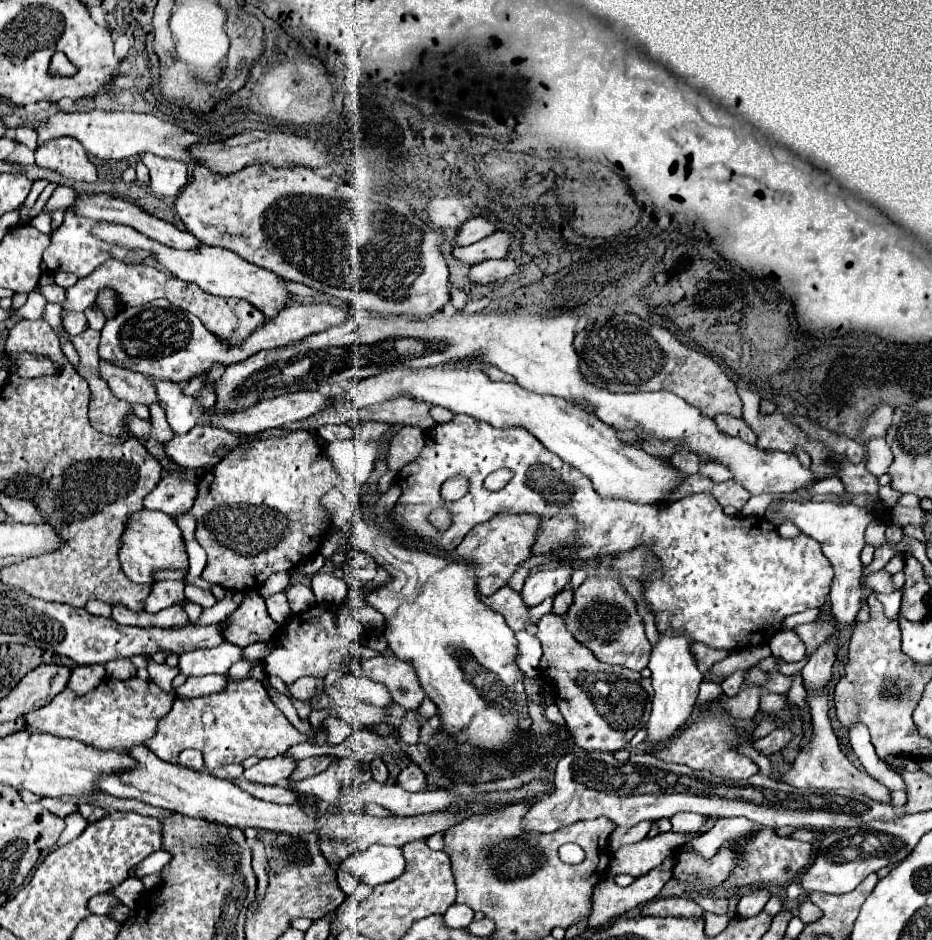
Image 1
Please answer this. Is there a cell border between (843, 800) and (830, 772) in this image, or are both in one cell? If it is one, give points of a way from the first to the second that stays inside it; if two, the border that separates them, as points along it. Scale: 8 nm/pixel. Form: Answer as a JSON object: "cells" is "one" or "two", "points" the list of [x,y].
{"cells":"two","points":[[777,779],[779,782],[787,783],[798,789],[816,788],[820,791],[830,792],[844,788],[869,797],[878,803],[890,804]]}

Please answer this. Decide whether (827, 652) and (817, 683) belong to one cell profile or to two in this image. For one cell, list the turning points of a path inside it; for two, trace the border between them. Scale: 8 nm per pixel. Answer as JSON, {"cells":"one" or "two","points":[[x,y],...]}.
{"cells":"one","points":[[819,665]]}

